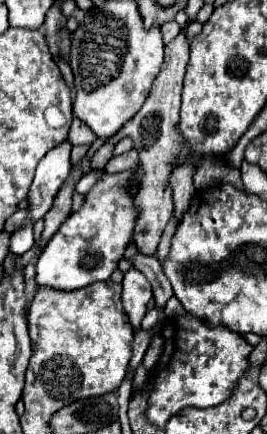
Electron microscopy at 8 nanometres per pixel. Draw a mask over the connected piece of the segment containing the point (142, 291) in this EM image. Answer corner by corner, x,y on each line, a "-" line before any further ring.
135,268
125,272
123,278
123,310
135,332
141,330
141,320
147,312
147,304
153,298
149,280

